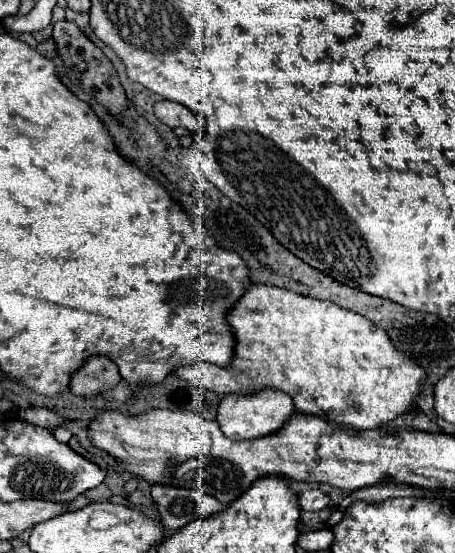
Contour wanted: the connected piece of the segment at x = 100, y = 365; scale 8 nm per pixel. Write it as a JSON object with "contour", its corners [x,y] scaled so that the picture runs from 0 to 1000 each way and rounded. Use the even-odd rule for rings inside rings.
{"contour":[[[204,644],[156,684],[156,709],[174,720],[204,720],[244,705],[266,687],[257,662],[231,644]]]}

